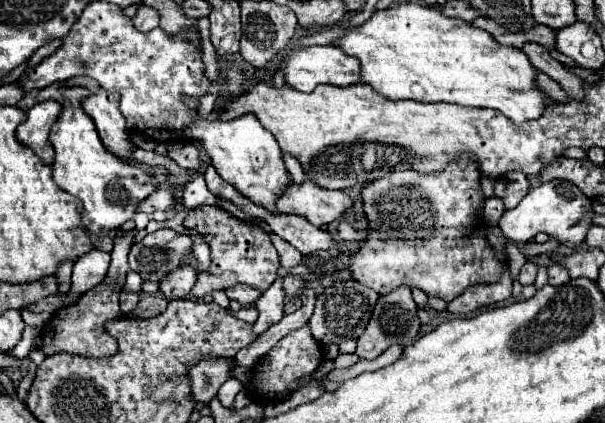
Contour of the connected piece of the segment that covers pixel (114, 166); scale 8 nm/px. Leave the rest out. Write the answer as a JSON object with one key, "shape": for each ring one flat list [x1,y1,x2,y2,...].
{"shape":[[51,84,43,88,37,94,37,102,43,100,55,100,63,106,57,125,53,125,49,133,49,142,55,148,55,162,53,162,53,180,69,194,81,198,85,210,81,216,81,222,85,228,93,234,109,232,119,226,123,226,127,220,133,218,137,202,147,198,147,194,153,192,155,180,151,174,143,172,135,164,129,164,117,156,111,156,111,152,105,150,101,144,95,124,91,118,83,112,81,100,89,96,87,88,73,86,67,88,65,84]]}

